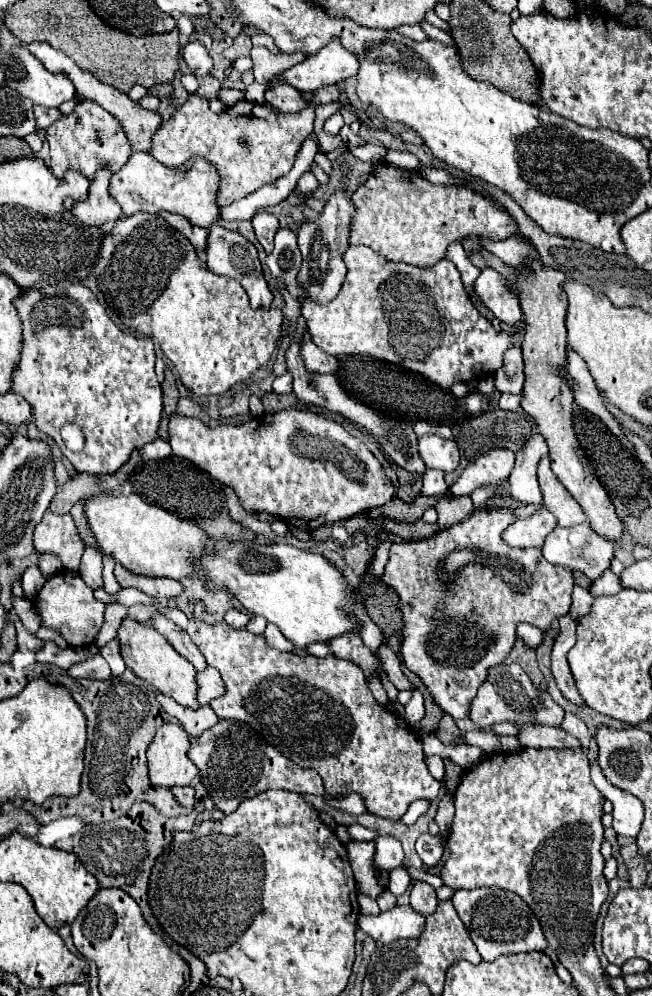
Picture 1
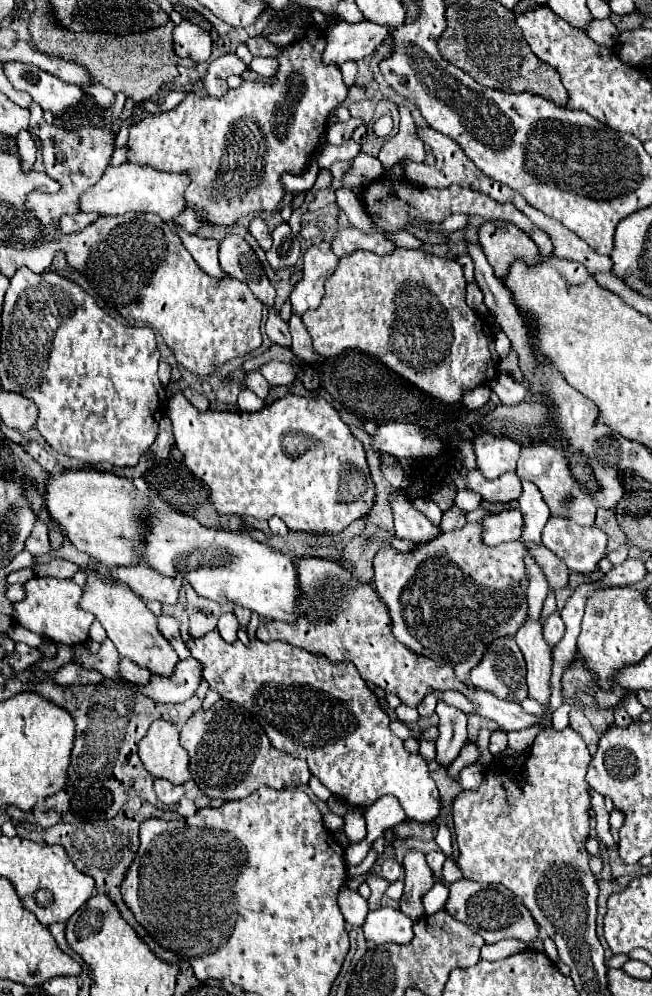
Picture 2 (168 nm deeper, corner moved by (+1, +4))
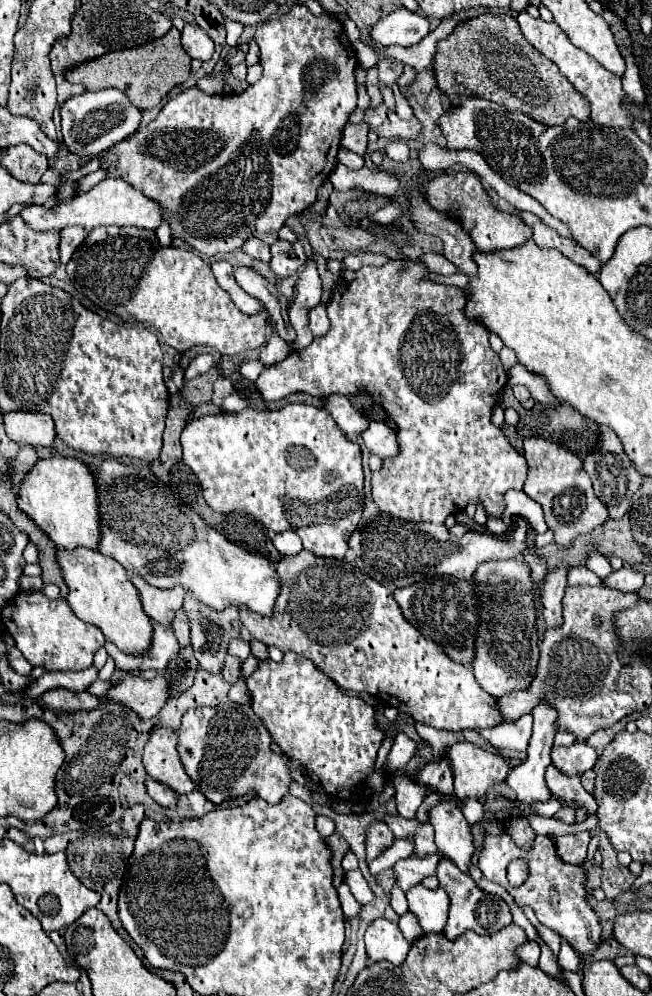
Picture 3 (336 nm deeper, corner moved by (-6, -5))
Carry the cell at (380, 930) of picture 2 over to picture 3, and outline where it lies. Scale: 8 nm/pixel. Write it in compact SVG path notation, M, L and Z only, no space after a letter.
M388 919L372 921L364 933L364 943L368 959L390 961L392 965L402 965L410 949L410 943L406 943L398 925Z

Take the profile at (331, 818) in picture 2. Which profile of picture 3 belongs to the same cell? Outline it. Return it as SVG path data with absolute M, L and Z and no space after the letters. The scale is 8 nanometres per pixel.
M318 815L316 817L316 831L326 839L334 833L334 821L330 817L324 817L324 815Z

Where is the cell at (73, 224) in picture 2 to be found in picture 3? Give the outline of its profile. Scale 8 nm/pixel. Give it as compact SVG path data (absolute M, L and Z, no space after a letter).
M62 229L60 231L60 245L58 245L58 251L60 251L60 263L66 265L72 257L72 253L76 251L76 247L84 241L86 237L86 231L84 229Z

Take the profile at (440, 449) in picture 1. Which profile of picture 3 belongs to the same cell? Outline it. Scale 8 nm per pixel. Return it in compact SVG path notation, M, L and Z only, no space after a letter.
M370 421L368 429L360 433L364 445L376 453L378 457L386 459L386 457L394 457L394 453L398 453L398 443L396 443L396 433L380 423L380 421Z

